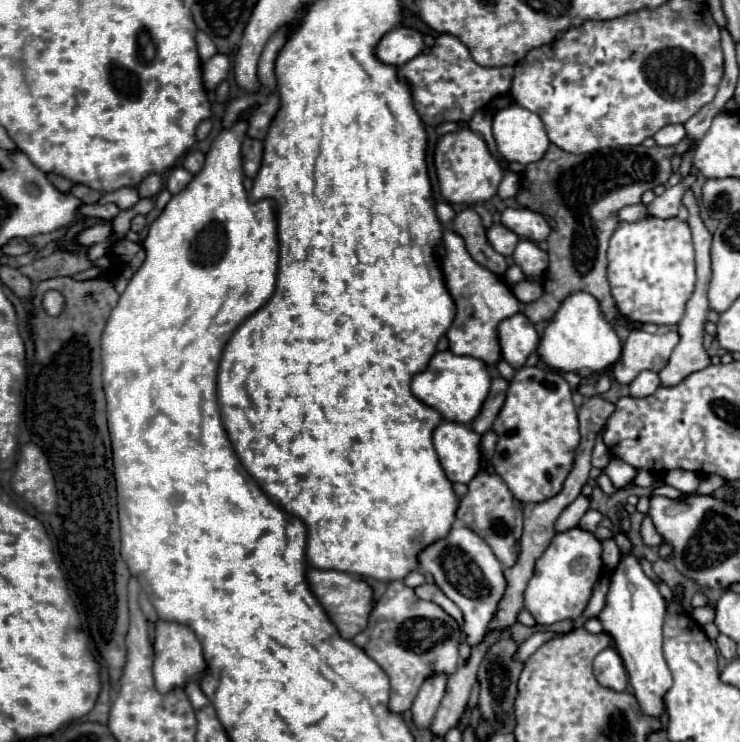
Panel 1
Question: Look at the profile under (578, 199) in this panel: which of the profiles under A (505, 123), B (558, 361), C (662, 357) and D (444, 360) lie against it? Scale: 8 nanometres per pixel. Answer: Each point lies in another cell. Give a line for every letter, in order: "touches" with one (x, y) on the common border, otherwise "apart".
A: touches (541, 158)
B: touches (599, 309)
C: touches (629, 332)
D: apart

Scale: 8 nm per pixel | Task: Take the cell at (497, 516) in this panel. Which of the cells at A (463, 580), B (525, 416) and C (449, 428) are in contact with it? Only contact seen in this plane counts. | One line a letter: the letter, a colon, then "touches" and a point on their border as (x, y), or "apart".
A: touches (485, 541)
B: touches (508, 487)
C: touches (476, 473)

